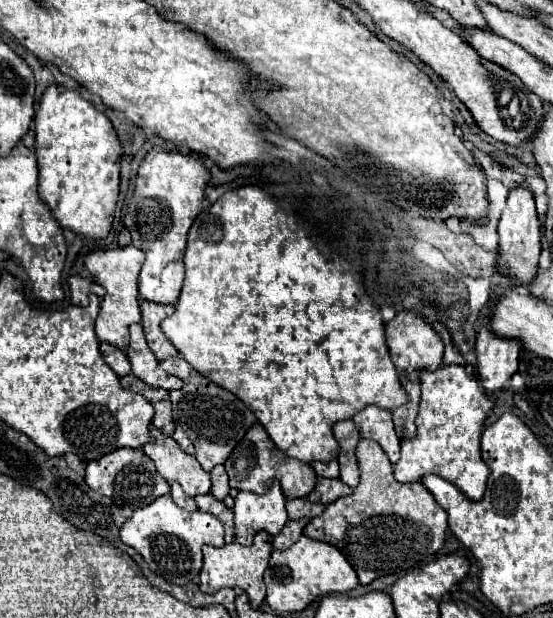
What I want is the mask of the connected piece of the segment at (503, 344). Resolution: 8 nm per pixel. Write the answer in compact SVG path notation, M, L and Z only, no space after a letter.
M484 321L476 339L478 381L482 389L502 389L518 371L520 345L496 337Z

